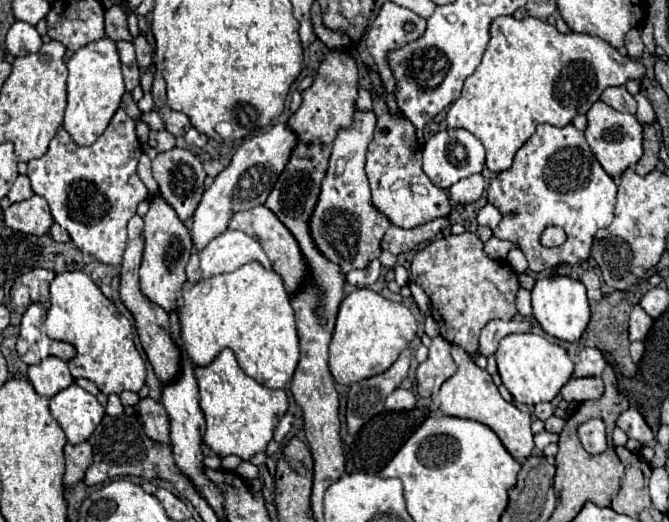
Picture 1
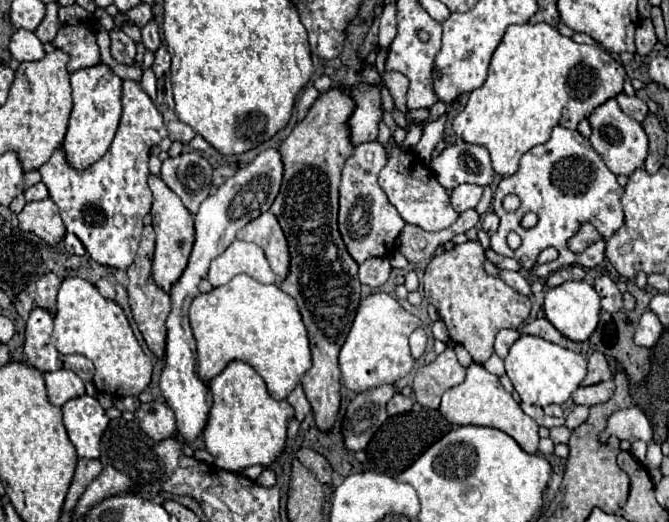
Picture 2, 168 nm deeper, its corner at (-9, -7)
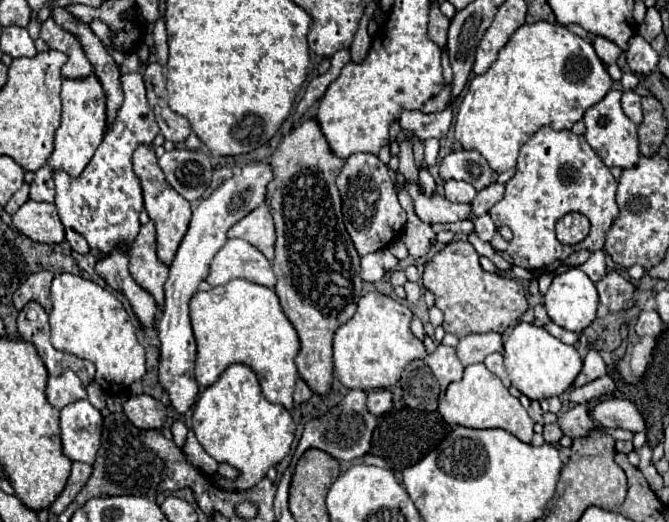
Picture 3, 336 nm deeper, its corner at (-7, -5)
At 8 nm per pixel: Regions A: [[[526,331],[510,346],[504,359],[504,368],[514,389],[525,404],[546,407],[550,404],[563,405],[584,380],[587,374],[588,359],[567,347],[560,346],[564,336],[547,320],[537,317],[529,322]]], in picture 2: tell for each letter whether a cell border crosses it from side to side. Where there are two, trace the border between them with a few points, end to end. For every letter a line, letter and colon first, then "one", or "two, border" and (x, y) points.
A: two, border (526, 331), (531, 334), (538, 334), (544, 339), (559, 344)

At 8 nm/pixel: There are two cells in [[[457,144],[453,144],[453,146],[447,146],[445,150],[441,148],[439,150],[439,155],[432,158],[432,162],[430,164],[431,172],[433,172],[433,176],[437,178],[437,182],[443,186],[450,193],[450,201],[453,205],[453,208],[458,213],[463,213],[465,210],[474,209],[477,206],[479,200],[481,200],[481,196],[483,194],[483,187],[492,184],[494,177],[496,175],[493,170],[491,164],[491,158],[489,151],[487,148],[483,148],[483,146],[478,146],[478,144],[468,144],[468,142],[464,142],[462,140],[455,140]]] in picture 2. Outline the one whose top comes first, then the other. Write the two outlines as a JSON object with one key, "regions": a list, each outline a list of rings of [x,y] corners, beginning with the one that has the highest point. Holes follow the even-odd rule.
{"regions":[[[[458,139],[455,142],[445,150],[441,148],[439,155],[432,158],[430,169],[437,182],[448,192],[459,184],[492,184],[496,173],[487,148]]],[[[459,184],[449,192],[451,204],[458,213],[474,209],[481,200],[483,191],[483,187],[477,184]]]]}

